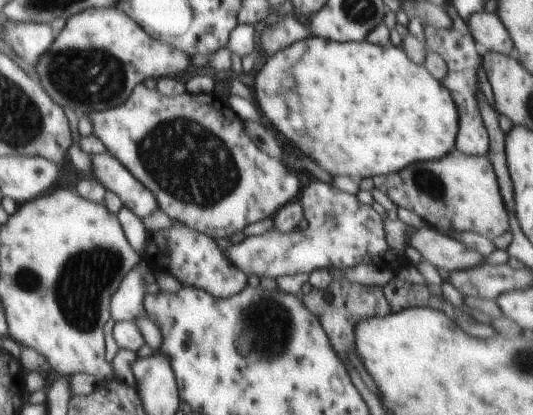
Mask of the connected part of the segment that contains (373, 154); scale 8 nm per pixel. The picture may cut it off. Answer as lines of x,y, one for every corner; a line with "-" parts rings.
308,37
283,48
281,52
275,52
273,56
269,56
265,60
265,64
255,74
255,98
259,102
259,108
261,108
261,114
265,116
265,120
269,120
269,124
273,124
273,128
277,128
277,132
281,136
285,136
291,144
295,144
301,152
305,152
321,170
325,170
329,174
361,176
361,178
363,176
371,176
371,178
387,176
389,172
397,172
399,168
405,168
407,164
411,164
415,160
442,157
445,152
450,152
455,144
457,108
455,108
455,102
451,100
449,90
437,78
433,78
423,64
413,64
413,60
409,60
409,56
403,52
401,45
391,46
388,43
383,48
383,46
375,46
365,40
339,43
320,37

